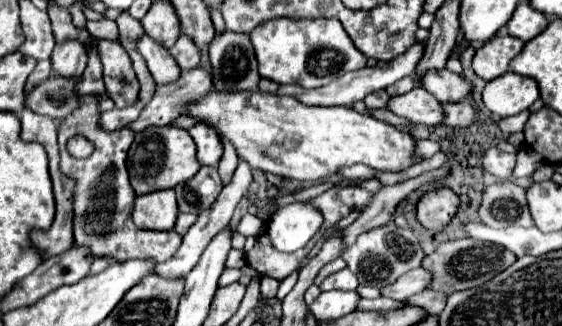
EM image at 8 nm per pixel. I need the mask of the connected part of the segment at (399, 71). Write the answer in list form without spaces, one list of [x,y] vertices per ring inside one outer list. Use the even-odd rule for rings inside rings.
[[[413,46],[413,48],[409,48],[405,54],[399,54],[397,58],[393,58],[391,62],[377,62],[377,66],[373,66],[373,68],[363,68],[363,70],[357,70],[357,72],[347,72],[347,74],[339,76],[335,82],[331,82],[331,84],[327,84],[327,86],[323,86],[323,88],[305,90],[305,88],[301,88],[301,86],[289,84],[289,86],[279,86],[277,94],[293,96],[293,98],[297,98],[299,102],[309,104],[309,106],[351,106],[351,104],[355,104],[357,100],[363,100],[369,92],[383,90],[383,88],[387,88],[389,84],[401,80],[403,76],[415,74],[415,68],[417,68],[417,62],[421,60],[421,56],[423,56],[423,46]]]

